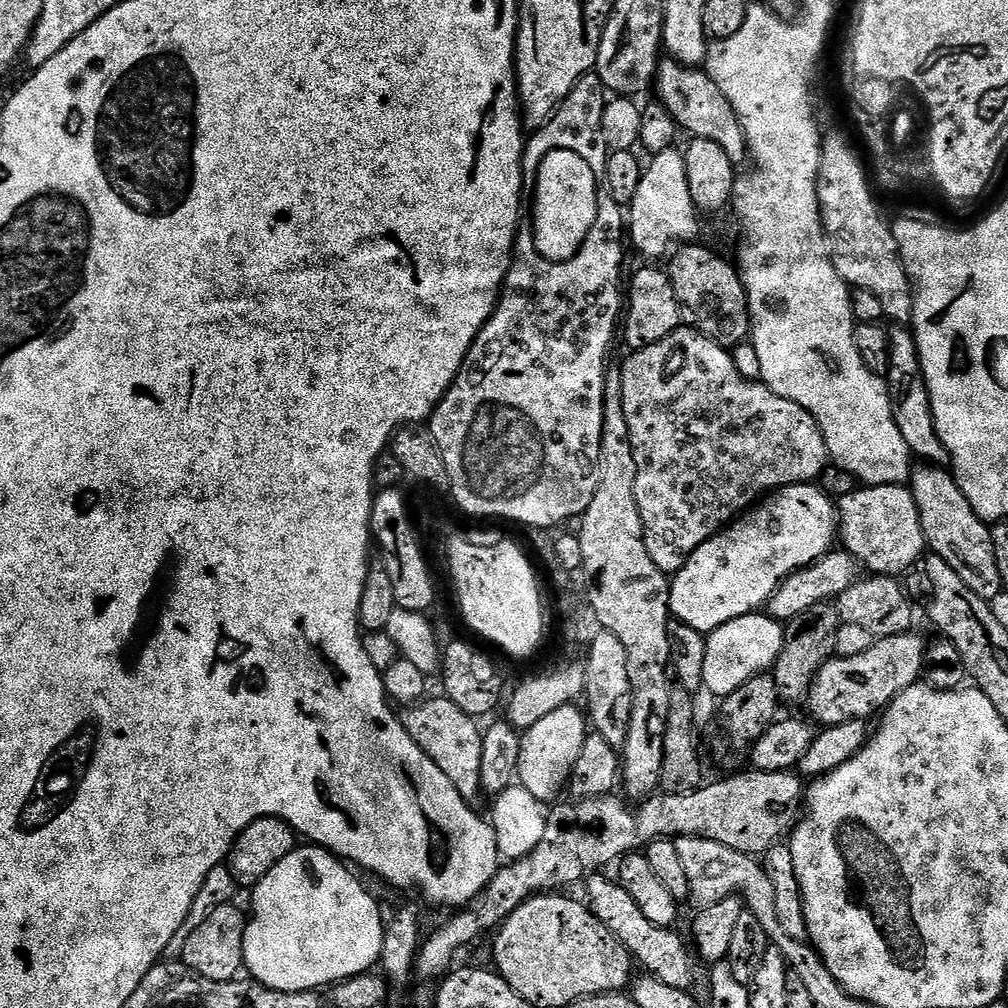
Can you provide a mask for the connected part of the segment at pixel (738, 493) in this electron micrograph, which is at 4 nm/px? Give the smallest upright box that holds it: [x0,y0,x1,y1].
[622,326,830,574]

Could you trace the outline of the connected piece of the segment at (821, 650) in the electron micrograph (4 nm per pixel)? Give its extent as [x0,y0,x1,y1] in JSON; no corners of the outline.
[772,602,841,703]

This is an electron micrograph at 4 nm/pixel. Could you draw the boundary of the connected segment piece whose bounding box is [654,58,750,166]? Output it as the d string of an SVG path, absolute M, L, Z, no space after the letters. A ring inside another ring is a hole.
M673 58L661 59L660 67L656 69L654 92L657 92L659 103L663 104L668 113L676 119L677 125L693 137L702 140L713 140L731 158L732 163L740 166L743 160L749 159L748 140L744 137L742 122L730 106L730 98L722 94L718 82L708 76L703 67L688 67Z

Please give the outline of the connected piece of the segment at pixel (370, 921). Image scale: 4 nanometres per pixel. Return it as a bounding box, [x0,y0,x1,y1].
[244,846,386,992]

